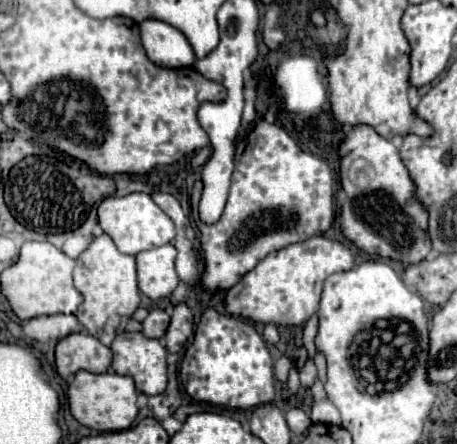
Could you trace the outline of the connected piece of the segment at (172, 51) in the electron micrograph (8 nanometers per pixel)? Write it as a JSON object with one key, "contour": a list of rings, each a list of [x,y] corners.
{"contour":[[[144,20],[140,24],[140,34],[148,58],[158,66],[184,68],[194,64],[196,56],[190,42],[174,26],[162,20]]]}

